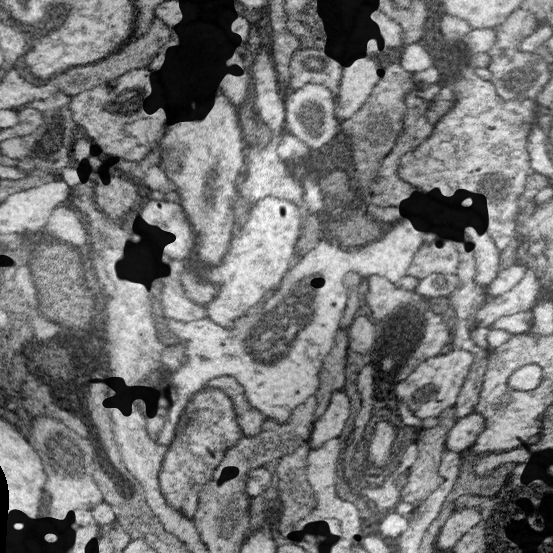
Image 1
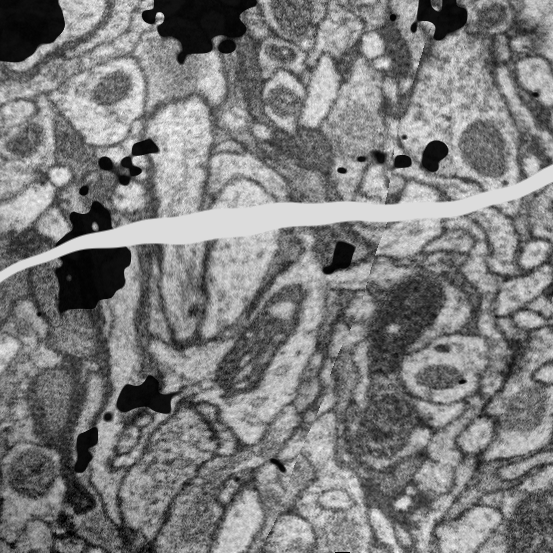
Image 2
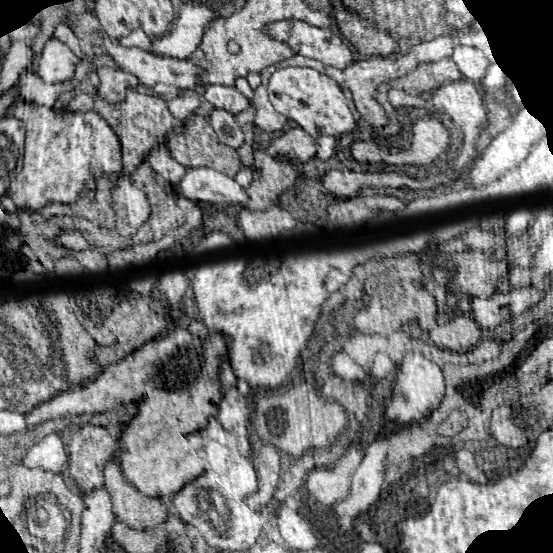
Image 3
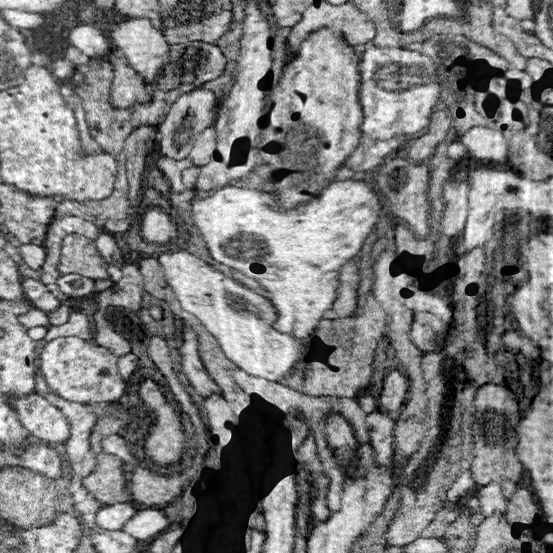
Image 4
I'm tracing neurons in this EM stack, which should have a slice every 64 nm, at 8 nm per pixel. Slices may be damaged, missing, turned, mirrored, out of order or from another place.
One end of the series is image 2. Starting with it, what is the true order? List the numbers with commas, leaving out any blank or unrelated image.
2, 1, 4, 3

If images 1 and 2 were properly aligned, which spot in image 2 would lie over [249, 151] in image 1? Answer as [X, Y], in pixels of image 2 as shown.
[224, 128]

